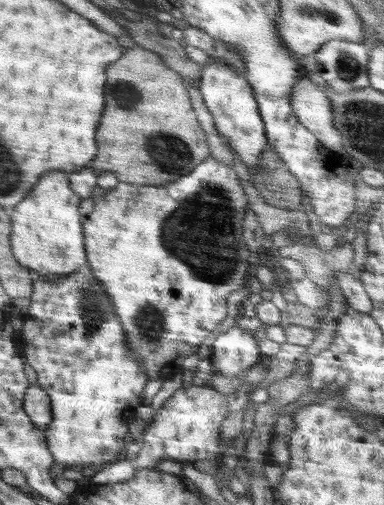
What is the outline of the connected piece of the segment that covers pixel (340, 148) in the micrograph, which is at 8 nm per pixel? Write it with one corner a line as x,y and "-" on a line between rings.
308,76
300,78
292,90
291,106
298,122
312,132
321,145
337,157
345,155
342,135
334,127
332,104
324,88
316,86

